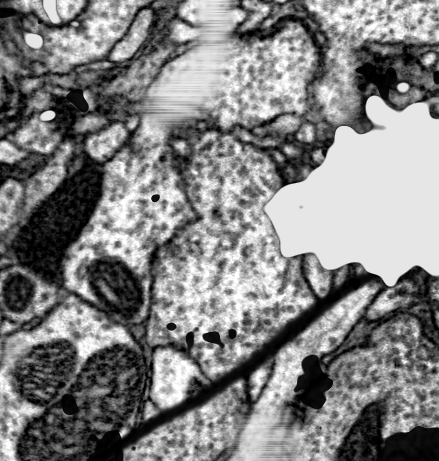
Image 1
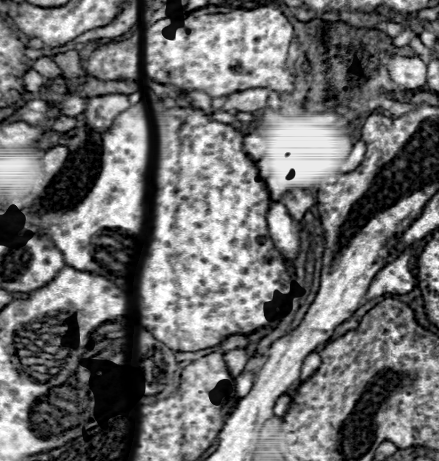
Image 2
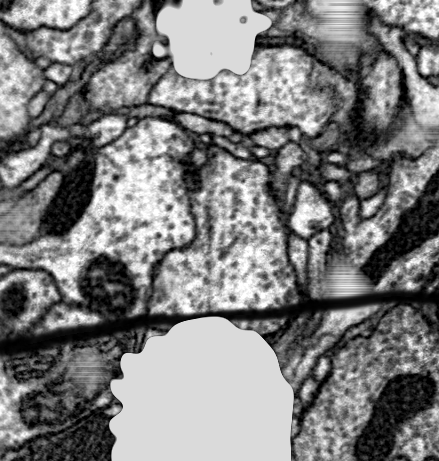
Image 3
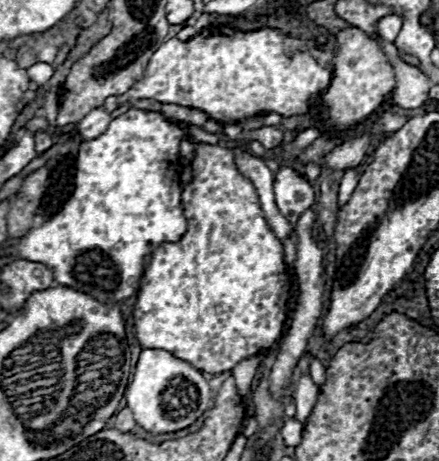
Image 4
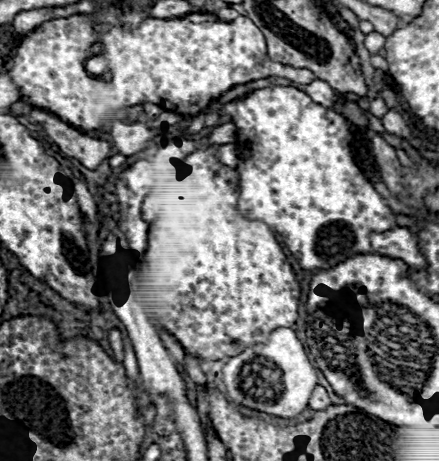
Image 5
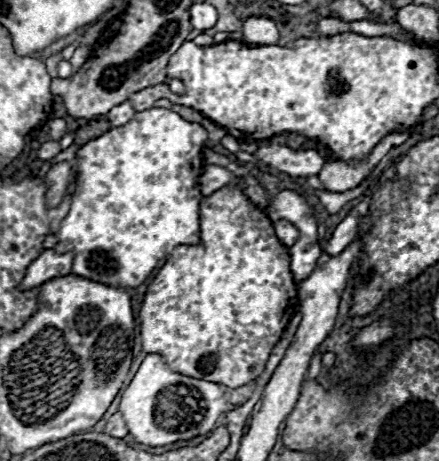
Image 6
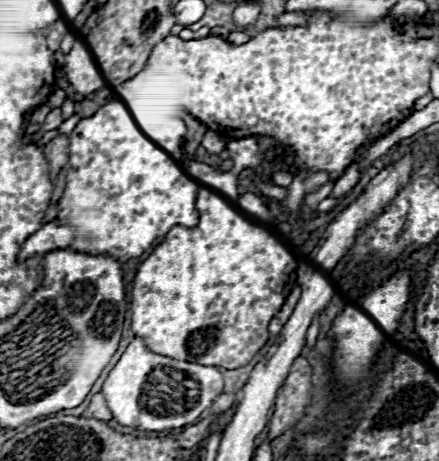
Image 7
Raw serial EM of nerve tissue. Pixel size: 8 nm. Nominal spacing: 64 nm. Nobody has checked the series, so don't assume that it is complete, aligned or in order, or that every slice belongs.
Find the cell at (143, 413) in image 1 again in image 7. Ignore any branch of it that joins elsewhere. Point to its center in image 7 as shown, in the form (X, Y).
(97, 410)

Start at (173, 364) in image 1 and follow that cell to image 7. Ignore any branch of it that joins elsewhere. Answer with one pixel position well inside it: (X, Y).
(146, 392)

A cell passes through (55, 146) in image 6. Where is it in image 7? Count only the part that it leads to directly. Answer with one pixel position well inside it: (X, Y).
(54, 120)

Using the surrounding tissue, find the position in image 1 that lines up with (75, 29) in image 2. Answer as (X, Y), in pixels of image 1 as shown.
(81, 52)

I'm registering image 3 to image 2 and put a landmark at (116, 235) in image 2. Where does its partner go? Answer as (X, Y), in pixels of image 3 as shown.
(104, 267)

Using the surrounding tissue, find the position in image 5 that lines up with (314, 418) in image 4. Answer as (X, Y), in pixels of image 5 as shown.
(125, 405)

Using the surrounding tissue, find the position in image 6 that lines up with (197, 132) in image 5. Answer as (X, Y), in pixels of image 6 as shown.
(239, 154)

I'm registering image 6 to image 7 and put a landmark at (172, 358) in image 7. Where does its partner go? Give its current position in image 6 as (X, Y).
(181, 379)

